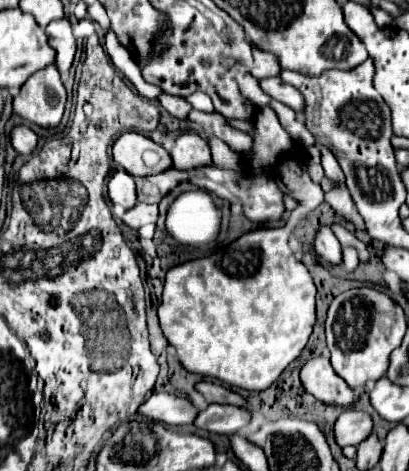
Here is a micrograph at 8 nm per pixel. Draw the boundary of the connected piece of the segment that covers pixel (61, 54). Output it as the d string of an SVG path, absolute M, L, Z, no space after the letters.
M66 17L53 20L45 32L49 38L49 46L55 50L55 64L61 72L61 78L67 78L67 72L71 68L71 62L77 50L76 40L71 31L72 26Z

